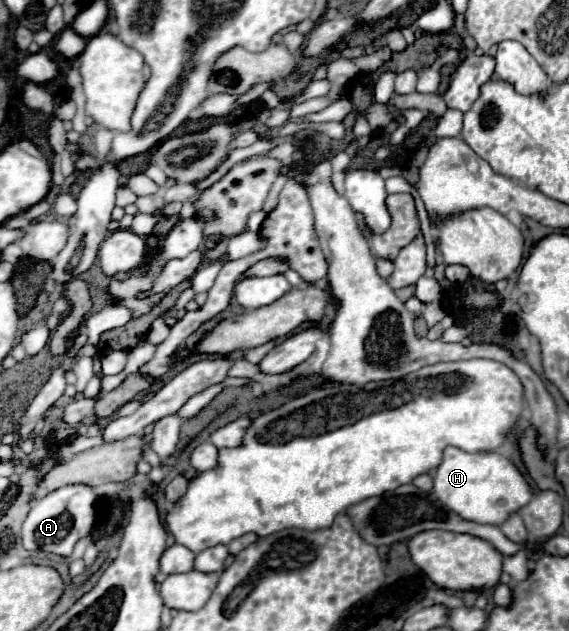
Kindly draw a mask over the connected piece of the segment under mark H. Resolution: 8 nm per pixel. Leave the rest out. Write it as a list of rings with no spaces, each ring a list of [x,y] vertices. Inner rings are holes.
[[[454,446],[444,450],[444,458],[434,474],[434,496],[452,512],[472,522],[488,522],[500,526],[512,512],[520,510],[532,500],[530,486],[518,468],[498,452],[464,452]]]

